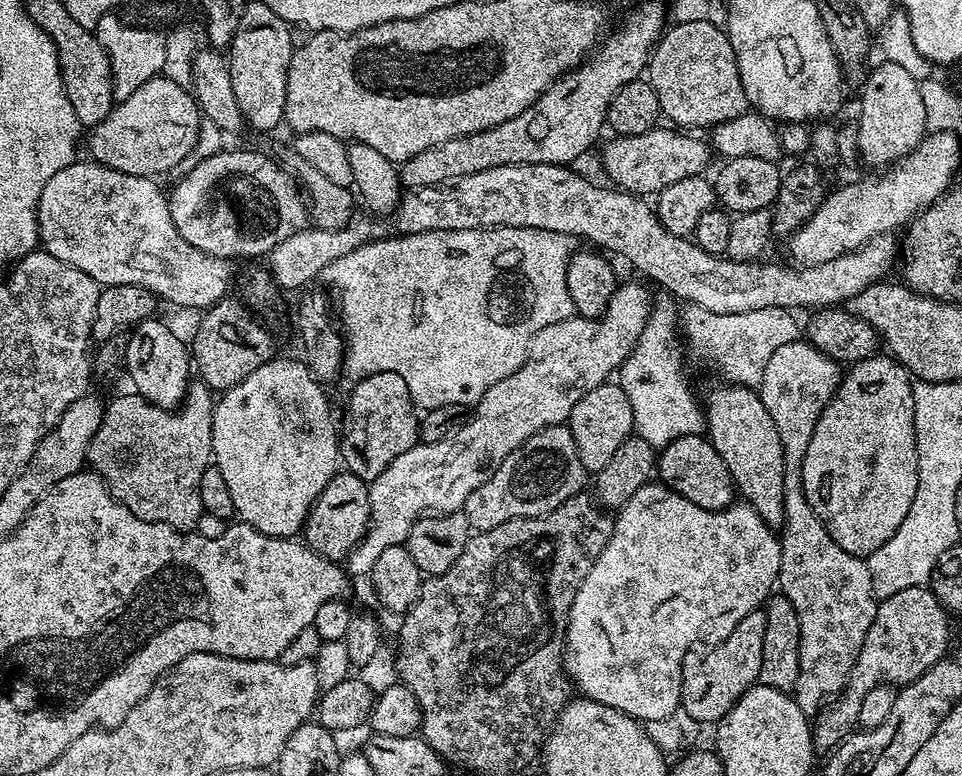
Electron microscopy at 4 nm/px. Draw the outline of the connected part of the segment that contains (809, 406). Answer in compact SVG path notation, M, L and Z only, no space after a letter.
M803 339L783 344L774 350L766 370L762 372L762 382L758 389L762 406L774 418L774 426L778 426L778 438L782 438L782 454L784 455L784 526L780 545L780 579L779 591L794 606L800 623L800 665L798 666L798 682L794 689L794 699L805 714L817 711L825 702L839 697L844 691L844 683L852 673L856 655L862 650L862 642L866 642L866 634L876 617L877 598L872 589L872 579L867 559L850 554L830 538L826 526L814 514L810 502L806 498L806 490L802 482L802 462L806 458L806 450L810 450L810 438L814 438L814 426L818 426L818 418L832 401L842 379L842 368L837 361L820 352Z

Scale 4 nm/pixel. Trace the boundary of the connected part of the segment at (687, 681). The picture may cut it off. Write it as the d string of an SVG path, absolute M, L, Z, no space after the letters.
M757 610L746 614L721 644L712 644L701 660L685 663L680 687L680 708L701 726L715 725L760 679L762 645L766 639L766 614Z

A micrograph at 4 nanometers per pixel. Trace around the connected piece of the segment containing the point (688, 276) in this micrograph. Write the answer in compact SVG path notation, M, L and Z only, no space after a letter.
M511 164L494 166L494 170L482 170L462 178L446 178L446 182L409 191L401 199L394 209L395 231L413 236L419 232L466 228L538 228L547 232L561 232L569 238L589 236L612 252L620 251L634 267L658 280L666 291L689 300L689 305L705 308L714 314L742 314L750 310L775 307L819 310L825 306L840 306L870 285L883 281L887 277L884 275L892 268L892 259L898 256L898 240L895 240L895 235L883 234L867 240L862 247L852 252L843 252L841 256L821 264L783 268L780 264L717 258L706 254L706 250L699 248L691 239L671 232L647 199L612 186L599 188L596 184L588 184L586 177L572 170L563 164Z

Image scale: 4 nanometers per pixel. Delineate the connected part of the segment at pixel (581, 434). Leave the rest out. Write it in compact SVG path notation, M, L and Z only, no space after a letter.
M609 382L600 384L594 390L582 394L578 398L578 406L570 410L566 427L574 434L574 446L578 446L578 458L582 458L585 473L595 474L614 458L618 446L626 442L633 435L634 413L626 392L619 383Z

